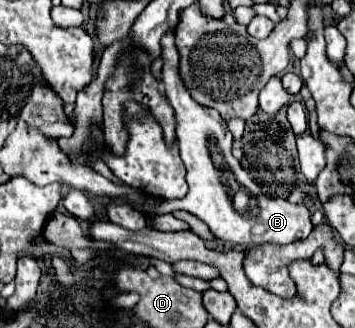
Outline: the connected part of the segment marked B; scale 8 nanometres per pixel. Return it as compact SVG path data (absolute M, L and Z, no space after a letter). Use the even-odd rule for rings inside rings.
M166 33L162 37L162 83L166 89L168 101L172 99L172 107L176 111L176 137L178 137L178 147L180 147L180 157L188 169L188 185L190 193L184 199L176 201L164 201L164 199L154 199L158 205L162 205L162 215L172 213L176 209L188 211L202 219L210 231L230 243L230 245L242 245L242 247L260 247L264 243L274 243L274 245L288 245L298 239L306 239L312 231L310 223L310 213L306 205L298 203L292 205L286 199L274 199L262 193L258 183L240 167L240 163L232 157L232 133L226 127L226 121L220 117L218 111L204 107L196 103L186 89L186 85L180 79L180 59L178 59L178 49L174 43L174 33ZM218 151L222 155L222 163L216 163L212 153ZM224 173L230 173L232 179L238 183L242 191L246 191L252 199L252 209L248 213L238 213L234 209L234 193L236 189L230 185L228 177Z

